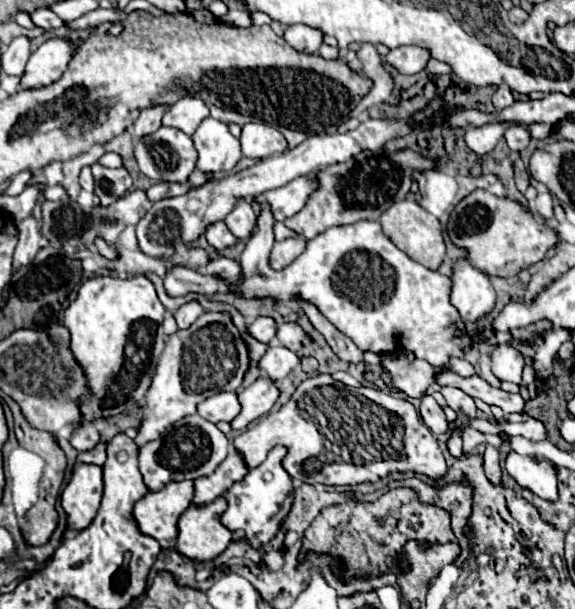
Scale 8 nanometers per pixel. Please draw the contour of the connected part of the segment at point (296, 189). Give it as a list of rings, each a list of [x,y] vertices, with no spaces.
[[[304,175],[304,177],[290,181],[284,187],[262,193],[258,197],[258,201],[268,203],[272,207],[276,221],[284,221],[284,219],[292,217],[294,213],[298,213],[302,209],[302,205],[306,205],[306,201],[308,201],[310,193],[314,193],[314,189],[318,189],[318,179]]]

